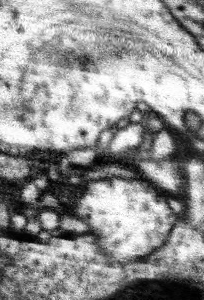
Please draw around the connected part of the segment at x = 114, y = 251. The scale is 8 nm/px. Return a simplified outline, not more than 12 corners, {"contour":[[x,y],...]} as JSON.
{"contour":[[90,181],[70,214],[97,246],[132,262],[178,221],[144,181]]}

